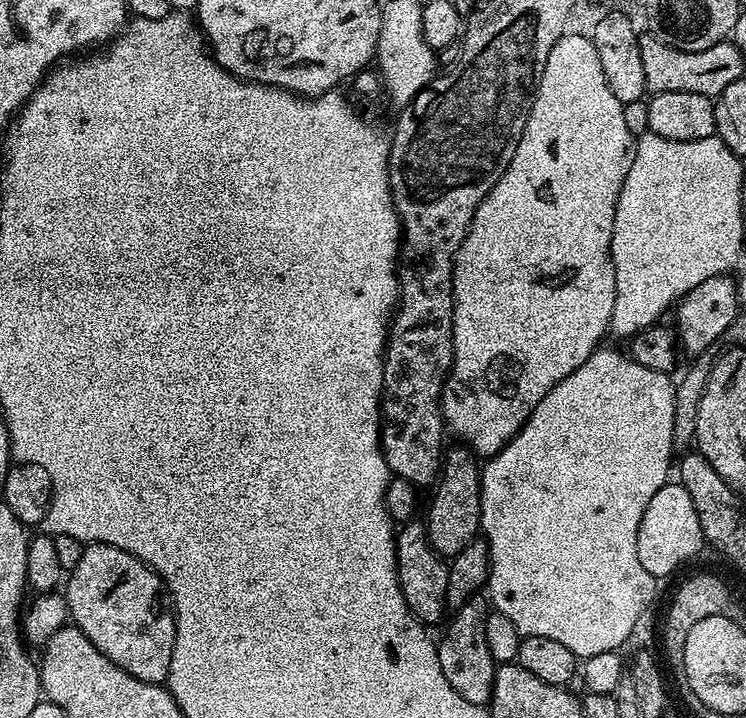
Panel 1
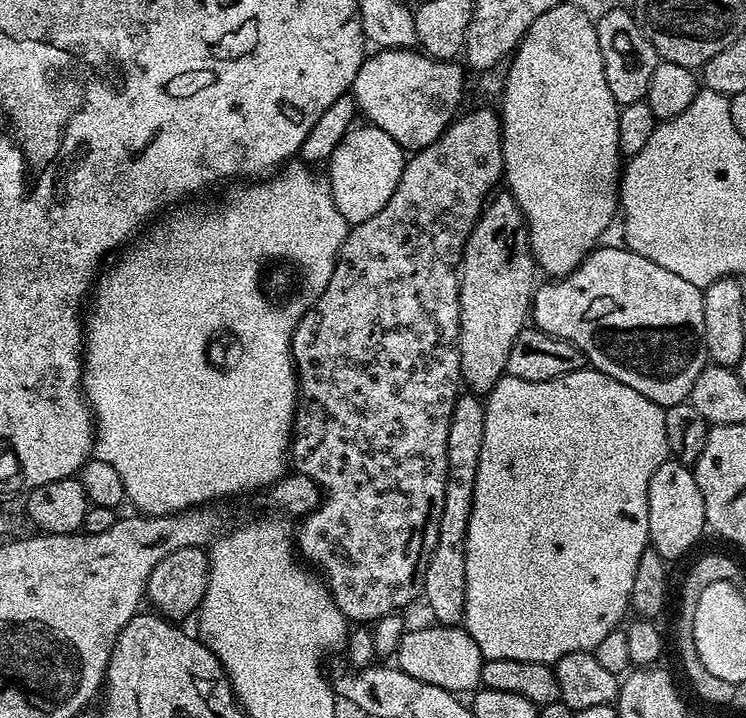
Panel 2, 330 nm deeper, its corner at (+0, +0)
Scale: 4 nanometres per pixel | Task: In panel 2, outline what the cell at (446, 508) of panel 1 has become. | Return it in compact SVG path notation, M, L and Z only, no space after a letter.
M500 190L484 205L478 222L464 247L460 274L460 379L472 394L487 394L508 370L514 338L530 320L534 289L537 287L538 265L528 245L528 225L518 202L507 190Z

